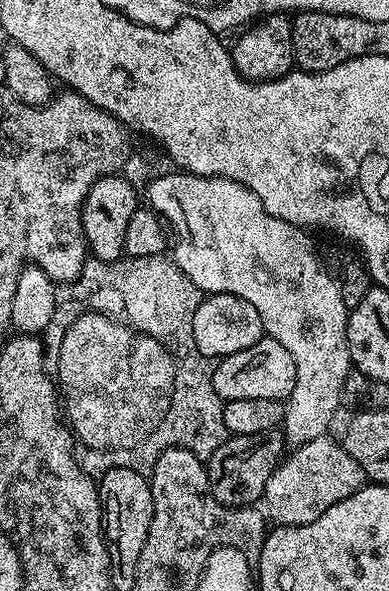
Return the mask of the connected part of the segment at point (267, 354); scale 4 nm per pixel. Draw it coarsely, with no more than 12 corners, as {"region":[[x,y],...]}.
{"region":[[271,336],[222,357],[213,390],[237,398],[290,396],[297,366]]}

